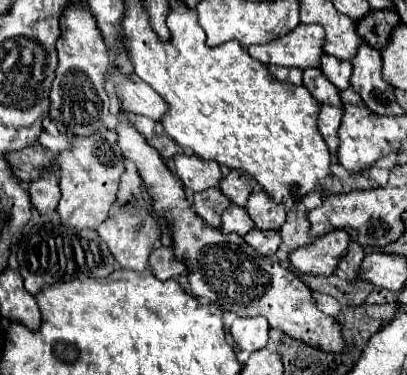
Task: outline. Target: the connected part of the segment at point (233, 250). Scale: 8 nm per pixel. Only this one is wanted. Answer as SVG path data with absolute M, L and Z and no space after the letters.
M119 116L117 124L119 144L125 158L131 158L143 182L149 188L151 198L155 200L155 212L163 214L173 228L173 250L179 260L187 264L189 284L195 296L209 300L217 308L225 308L243 318L265 316L271 328L279 328L285 334L299 338L311 346L319 346L325 352L341 352L345 342L341 336L341 326L333 316L327 316L317 310L311 288L295 276L291 270L281 266L279 262L259 254L253 250L241 236L223 234L219 228L205 224L191 208L181 182L173 176L169 166L157 154L155 148L147 144L147 140L133 130L123 116Z

